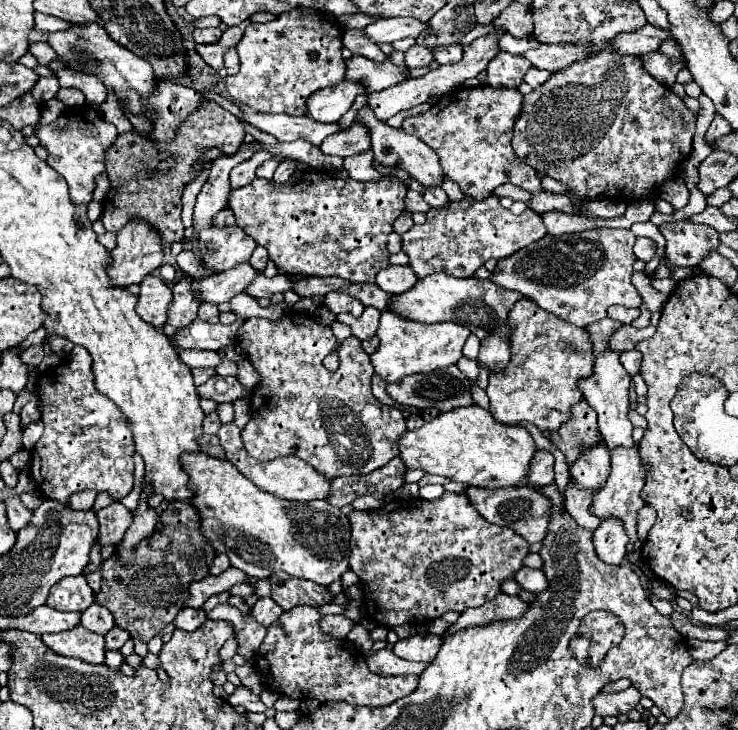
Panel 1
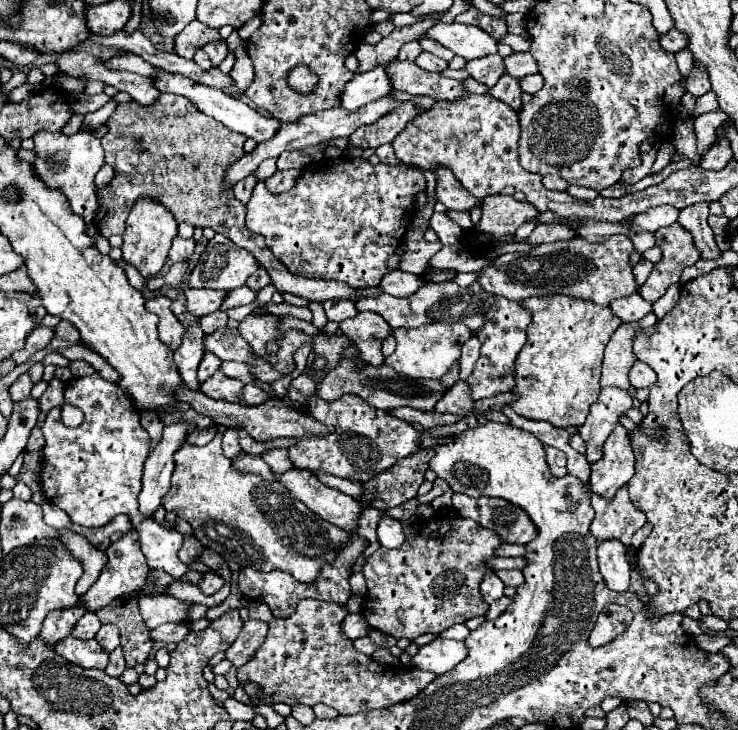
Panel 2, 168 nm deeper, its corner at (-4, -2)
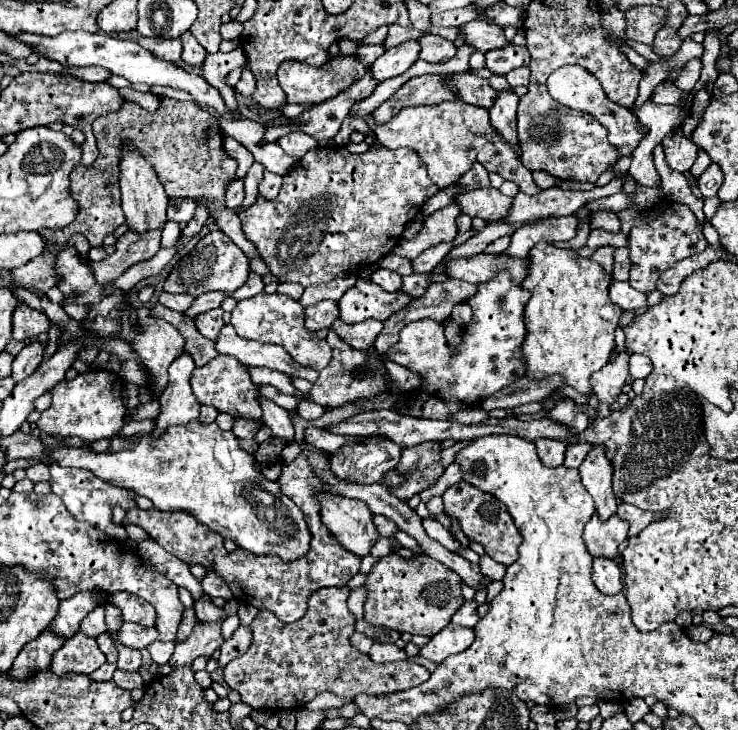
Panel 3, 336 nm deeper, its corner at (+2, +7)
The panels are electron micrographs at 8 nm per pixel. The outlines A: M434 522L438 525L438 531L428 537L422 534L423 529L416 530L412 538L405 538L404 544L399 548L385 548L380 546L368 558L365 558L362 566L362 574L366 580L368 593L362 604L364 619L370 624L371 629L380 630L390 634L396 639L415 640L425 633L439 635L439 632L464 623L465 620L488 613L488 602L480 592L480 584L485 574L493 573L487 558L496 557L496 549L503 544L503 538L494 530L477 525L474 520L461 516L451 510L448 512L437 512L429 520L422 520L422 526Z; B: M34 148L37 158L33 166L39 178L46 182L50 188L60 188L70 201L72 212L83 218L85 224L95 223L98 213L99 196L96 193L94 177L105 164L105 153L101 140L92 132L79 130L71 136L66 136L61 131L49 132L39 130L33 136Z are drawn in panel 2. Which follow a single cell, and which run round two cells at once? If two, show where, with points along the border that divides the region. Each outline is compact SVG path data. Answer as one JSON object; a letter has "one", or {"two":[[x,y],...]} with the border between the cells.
{"A":"one","B":"one"}

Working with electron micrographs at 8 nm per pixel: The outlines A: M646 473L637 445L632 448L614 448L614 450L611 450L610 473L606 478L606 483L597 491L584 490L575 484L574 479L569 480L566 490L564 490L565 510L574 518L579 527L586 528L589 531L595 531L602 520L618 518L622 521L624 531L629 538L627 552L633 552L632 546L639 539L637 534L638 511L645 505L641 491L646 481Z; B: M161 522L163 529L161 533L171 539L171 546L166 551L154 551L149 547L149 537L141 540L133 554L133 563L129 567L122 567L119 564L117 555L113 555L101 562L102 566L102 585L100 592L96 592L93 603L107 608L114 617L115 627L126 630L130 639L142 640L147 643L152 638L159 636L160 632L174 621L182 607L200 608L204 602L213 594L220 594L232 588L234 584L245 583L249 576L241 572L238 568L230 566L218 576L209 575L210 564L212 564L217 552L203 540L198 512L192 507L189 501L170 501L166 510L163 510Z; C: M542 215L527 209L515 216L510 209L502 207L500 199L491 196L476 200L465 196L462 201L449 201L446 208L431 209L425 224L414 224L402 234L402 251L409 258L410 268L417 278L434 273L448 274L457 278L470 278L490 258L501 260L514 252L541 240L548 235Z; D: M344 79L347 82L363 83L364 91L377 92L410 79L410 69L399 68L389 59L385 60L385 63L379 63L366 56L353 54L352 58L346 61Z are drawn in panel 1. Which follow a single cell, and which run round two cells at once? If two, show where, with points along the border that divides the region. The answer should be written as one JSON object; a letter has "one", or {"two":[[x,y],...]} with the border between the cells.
{"A":{"two":[[594,491],[589,509],[600,521]]},"B":{"two":[[208,575],[195,580],[189,585],[184,606]]},"C":"one","D":"one"}

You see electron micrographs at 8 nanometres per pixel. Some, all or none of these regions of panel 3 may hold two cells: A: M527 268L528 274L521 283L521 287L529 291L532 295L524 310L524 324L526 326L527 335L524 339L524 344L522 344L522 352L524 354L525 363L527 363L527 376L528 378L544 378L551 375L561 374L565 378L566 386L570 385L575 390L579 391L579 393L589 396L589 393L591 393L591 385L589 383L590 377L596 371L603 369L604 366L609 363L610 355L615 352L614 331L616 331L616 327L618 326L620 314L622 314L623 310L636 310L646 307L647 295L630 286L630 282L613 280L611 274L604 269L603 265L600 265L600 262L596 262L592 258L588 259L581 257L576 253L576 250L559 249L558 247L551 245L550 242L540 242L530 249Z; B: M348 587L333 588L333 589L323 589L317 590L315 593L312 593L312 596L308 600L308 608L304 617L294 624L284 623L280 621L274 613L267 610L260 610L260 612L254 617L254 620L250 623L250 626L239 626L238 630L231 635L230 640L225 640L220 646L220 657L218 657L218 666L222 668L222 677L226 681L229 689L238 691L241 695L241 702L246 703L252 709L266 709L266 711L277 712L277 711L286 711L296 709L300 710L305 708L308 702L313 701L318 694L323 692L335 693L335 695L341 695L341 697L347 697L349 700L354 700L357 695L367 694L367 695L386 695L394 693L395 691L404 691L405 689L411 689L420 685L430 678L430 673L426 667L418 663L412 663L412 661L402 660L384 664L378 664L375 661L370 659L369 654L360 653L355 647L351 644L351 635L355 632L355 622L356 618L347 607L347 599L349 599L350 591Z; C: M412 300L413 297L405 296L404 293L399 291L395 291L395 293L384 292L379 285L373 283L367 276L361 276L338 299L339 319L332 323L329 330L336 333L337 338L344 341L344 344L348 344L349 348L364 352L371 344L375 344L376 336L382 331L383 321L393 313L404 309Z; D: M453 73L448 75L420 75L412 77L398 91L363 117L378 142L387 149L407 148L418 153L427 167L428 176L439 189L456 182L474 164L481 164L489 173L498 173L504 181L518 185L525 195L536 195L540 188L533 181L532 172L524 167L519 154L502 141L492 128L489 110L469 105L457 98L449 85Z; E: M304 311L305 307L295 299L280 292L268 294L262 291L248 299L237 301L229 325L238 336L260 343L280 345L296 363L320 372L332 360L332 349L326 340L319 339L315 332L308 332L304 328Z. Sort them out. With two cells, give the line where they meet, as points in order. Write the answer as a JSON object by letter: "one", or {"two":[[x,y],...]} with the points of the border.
{"A":{"two":[[612,279],[608,288],[609,298],[623,309]]},"B":{"two":[[250,626],[250,643],[245,653],[230,660],[222,668]]},"C":{"two":[[339,317],[347,324],[359,323],[366,319],[377,319],[382,322]]},"D":{"two":[[457,98],[435,104],[405,106],[381,124],[371,116],[371,113]]},"E":"one"}

